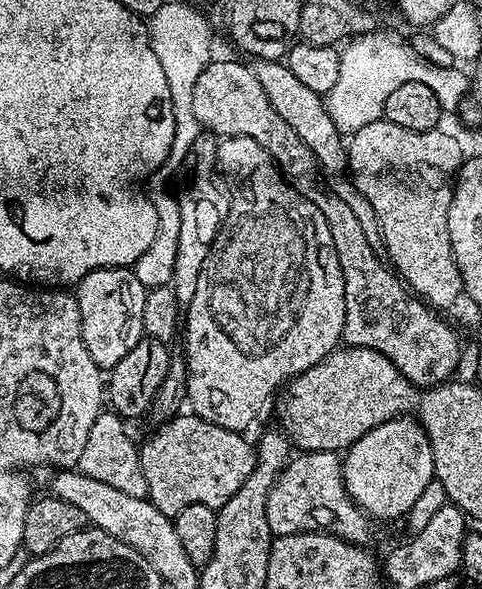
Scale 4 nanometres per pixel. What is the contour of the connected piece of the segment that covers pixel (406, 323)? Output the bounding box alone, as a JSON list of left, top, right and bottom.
[190,60,459,388]

